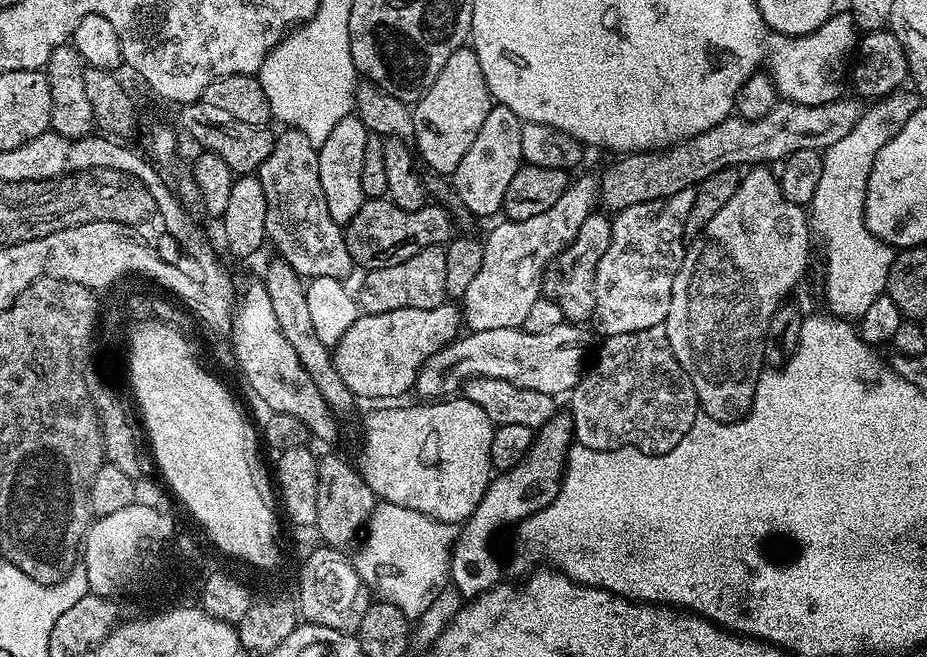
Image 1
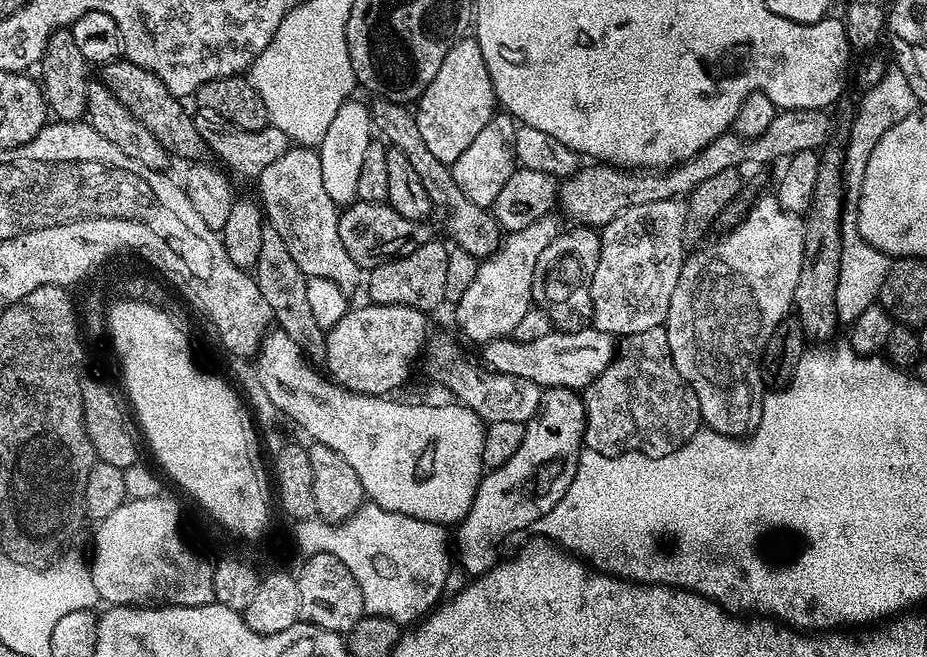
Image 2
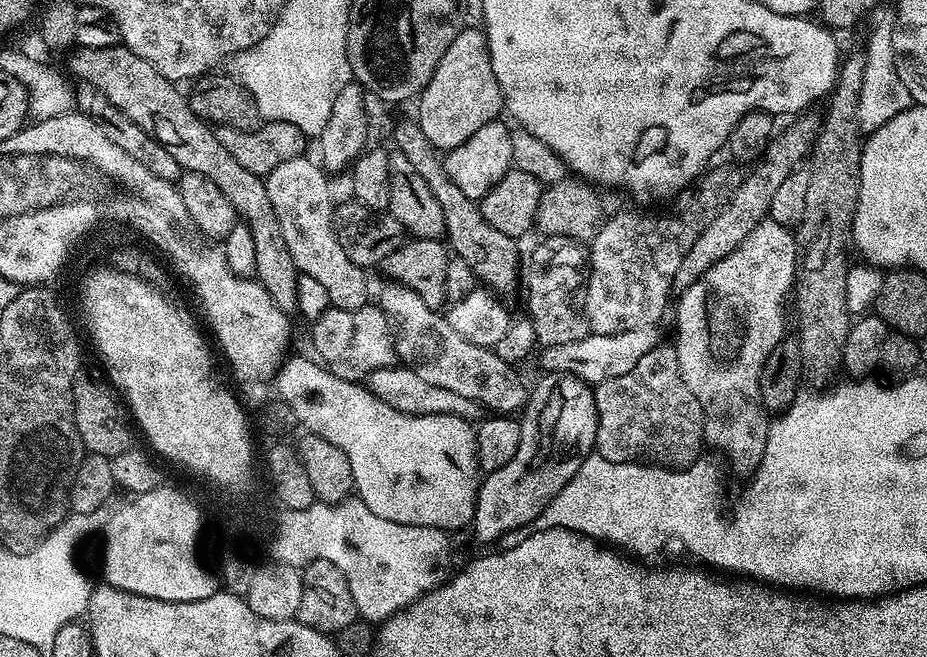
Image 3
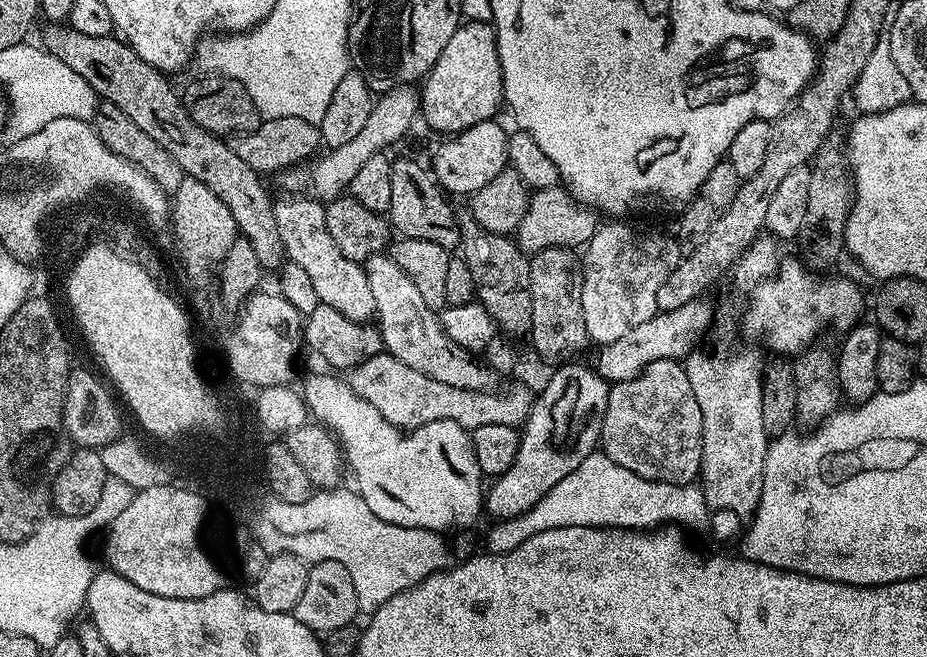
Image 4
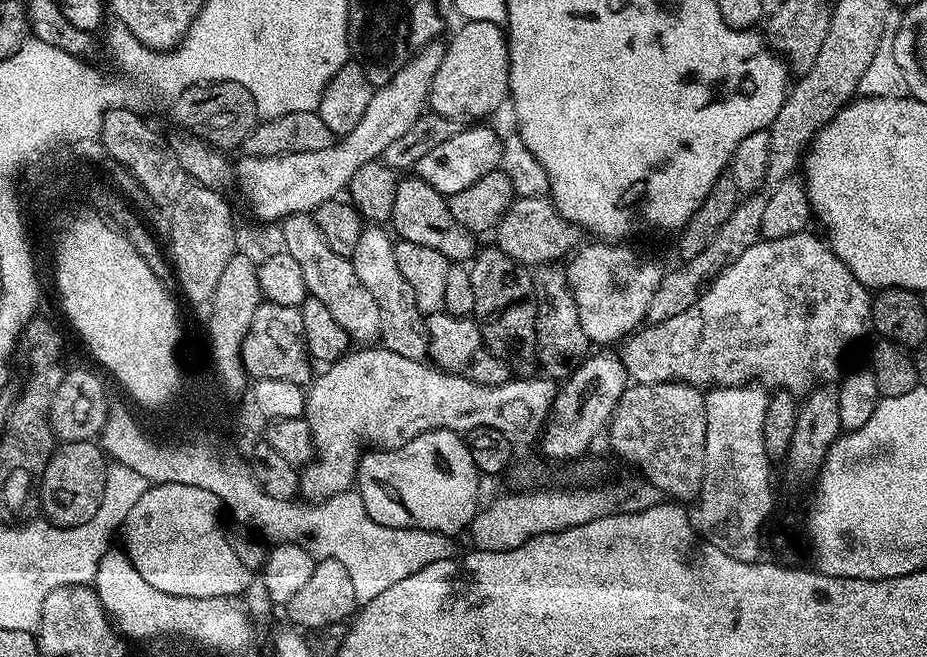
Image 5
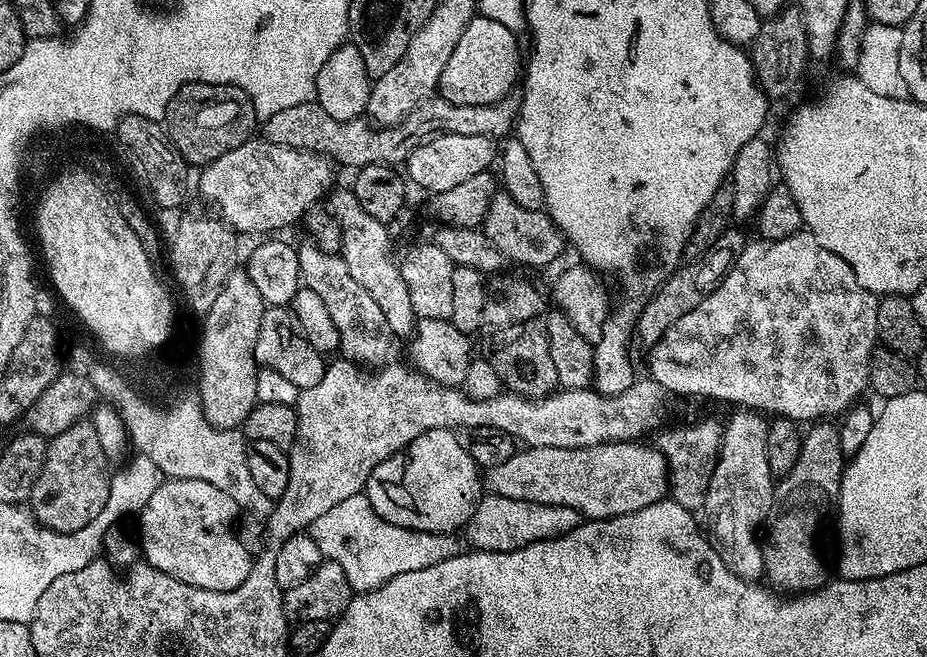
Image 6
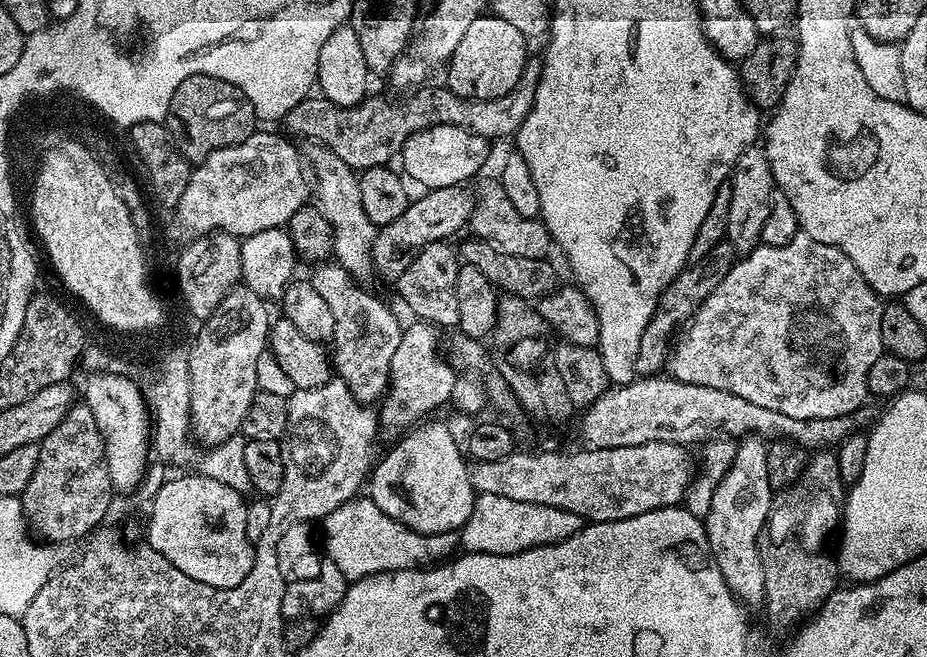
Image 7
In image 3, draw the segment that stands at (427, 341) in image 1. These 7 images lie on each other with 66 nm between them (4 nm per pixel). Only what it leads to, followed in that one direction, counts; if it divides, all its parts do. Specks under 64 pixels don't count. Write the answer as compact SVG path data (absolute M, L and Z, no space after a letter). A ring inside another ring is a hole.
M365 306L358 310L342 310L329 307L317 320L311 321L312 348L319 363L338 378L364 382L383 368L397 363L394 325L379 306ZM320 355L320 356L319 356Z

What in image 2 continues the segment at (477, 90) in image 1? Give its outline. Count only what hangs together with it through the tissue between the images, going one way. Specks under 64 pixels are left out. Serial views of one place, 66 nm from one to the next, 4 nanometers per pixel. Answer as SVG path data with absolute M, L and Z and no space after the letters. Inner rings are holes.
M462 38L442 58L442 66L430 86L414 104L418 131L426 142L430 154L438 162L451 166L478 138L478 133L487 126L498 111L498 101L490 70L486 70L486 58L482 58L482 46L474 38Z

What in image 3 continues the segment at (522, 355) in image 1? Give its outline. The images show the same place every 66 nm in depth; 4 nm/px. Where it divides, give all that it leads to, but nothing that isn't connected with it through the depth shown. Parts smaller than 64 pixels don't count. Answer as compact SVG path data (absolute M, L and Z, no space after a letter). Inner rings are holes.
M652 324L638 326L634 330L626 330L609 336L592 332L586 338L578 338L578 342L566 342L562 346L550 346L543 349L539 353L540 364L544 367L545 373L565 372L582 378L587 384L597 386L632 370L638 358L642 358L642 354L646 354L651 348L661 343L662 336L659 330L657 325Z

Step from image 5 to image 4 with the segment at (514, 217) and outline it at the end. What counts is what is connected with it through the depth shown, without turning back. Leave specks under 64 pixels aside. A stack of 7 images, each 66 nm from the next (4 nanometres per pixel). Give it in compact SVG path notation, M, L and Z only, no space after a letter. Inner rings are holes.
M567 187L537 188L531 193L528 209L522 222L516 227L514 239L526 254L541 252L547 248L580 250L588 245L590 238L594 238L597 227L596 209L575 200Z

